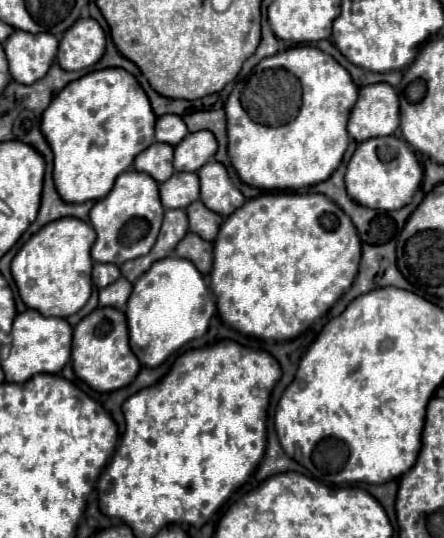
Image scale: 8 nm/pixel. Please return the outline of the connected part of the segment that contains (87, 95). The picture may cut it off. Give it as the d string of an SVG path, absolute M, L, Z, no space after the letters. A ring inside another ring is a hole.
M123 68L95 70L69 82L69 86L65 86L65 90L57 94L57 100L53 98L53 102L43 112L43 118L41 118L41 132L49 140L55 154L53 178L61 198L73 204L103 198L113 188L115 178L121 172L129 170L135 156L155 142L155 134L153 134L155 120L157 116L153 114L153 108L149 104L145 90L137 82L137 78ZM83 130L149 130L149 132L83 132Z

